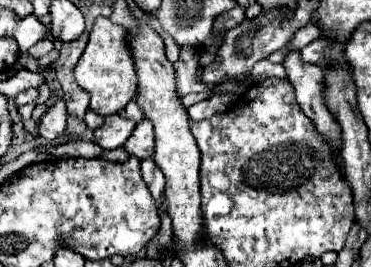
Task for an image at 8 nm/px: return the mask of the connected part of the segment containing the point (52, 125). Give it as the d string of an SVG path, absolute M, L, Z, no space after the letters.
M57 99L57 103L53 107L47 109L47 113L43 115L43 119L39 121L37 129L39 135L47 141L57 139L59 135L65 133L65 125L67 125L67 111L65 111L65 101Z

